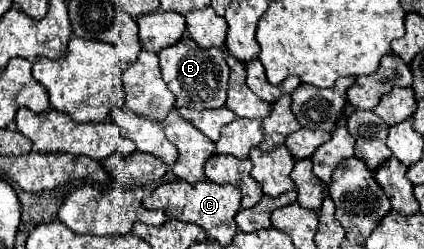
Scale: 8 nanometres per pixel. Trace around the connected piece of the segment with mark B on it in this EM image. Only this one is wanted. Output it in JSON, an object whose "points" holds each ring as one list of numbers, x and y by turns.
{"points":[[181,37,171,47,159,51,161,59,161,75,167,83,169,91,175,95,175,105,189,107,189,109,217,109,225,105,227,99,227,81,229,81,229,67,223,57,223,49,201,49,189,37]]}

